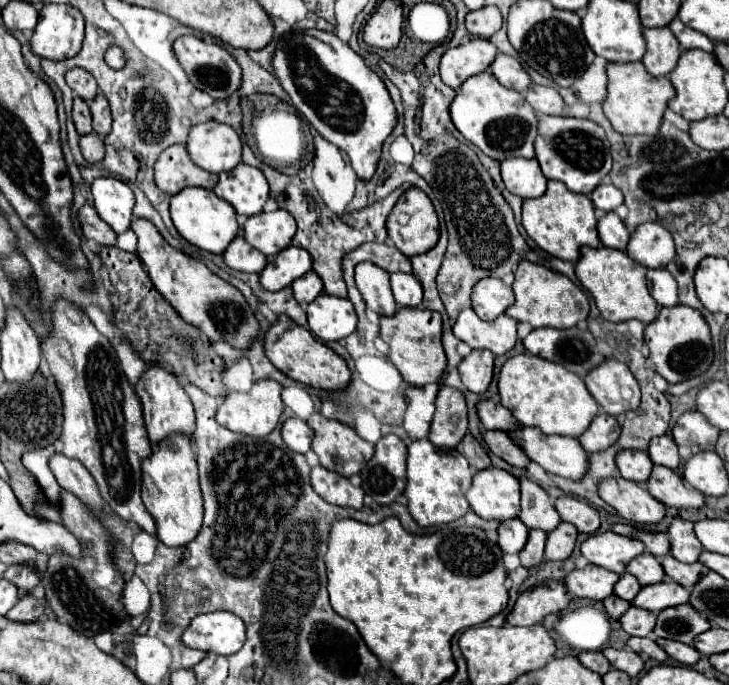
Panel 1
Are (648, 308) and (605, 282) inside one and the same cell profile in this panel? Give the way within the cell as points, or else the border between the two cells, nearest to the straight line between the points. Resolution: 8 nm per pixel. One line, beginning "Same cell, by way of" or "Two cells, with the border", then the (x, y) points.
Same cell, by way of (626, 294)

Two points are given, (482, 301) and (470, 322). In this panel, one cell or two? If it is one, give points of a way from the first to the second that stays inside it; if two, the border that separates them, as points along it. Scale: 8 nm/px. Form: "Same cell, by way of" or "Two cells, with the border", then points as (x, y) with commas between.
Two cells, with the border (471, 307), (475, 311), (475, 314), (479, 315), (479, 318), (482, 318), (486, 321), (496, 320), (497, 316), (500, 316), (501, 314), (505, 313)

